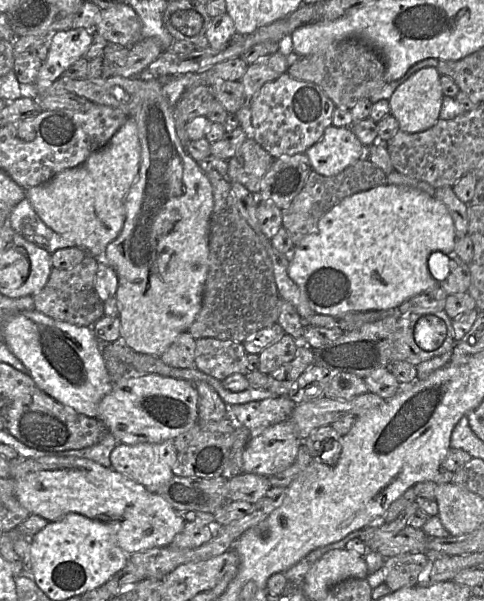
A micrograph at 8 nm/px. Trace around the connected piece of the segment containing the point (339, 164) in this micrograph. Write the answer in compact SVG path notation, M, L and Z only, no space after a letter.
M327 127L322 138L306 151L312 169L323 176L335 176L366 155L352 127Z

